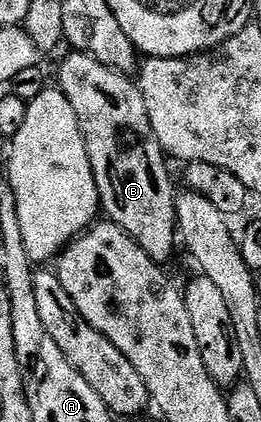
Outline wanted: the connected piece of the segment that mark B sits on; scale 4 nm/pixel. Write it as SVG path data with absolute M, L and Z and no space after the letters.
M73 50L71 54L65 57L64 64L60 67L58 87L70 101L80 127L84 131L86 149L90 157L94 181L98 185L103 214L111 222L119 225L136 242L137 248L147 258L157 259L163 265L167 264L168 258L176 251L176 243L178 247L176 222L178 191L177 188L172 188L172 179L168 176L169 160L164 154L163 145L158 141L150 125L150 113L146 109L146 101L142 97L139 86L133 80L131 83L128 80L131 78L125 72L83 51Z

